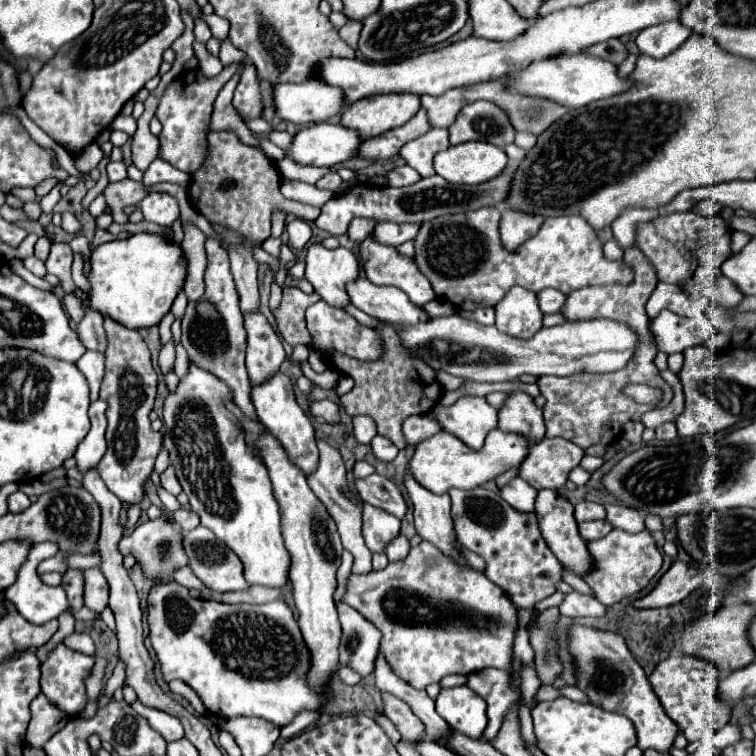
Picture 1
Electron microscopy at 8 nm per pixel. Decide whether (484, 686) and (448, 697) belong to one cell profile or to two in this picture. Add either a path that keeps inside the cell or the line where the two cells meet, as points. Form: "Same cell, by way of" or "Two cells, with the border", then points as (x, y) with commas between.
Two cells, with the border (466, 685), (487, 703), (486, 715), (488, 722), (482, 739)

